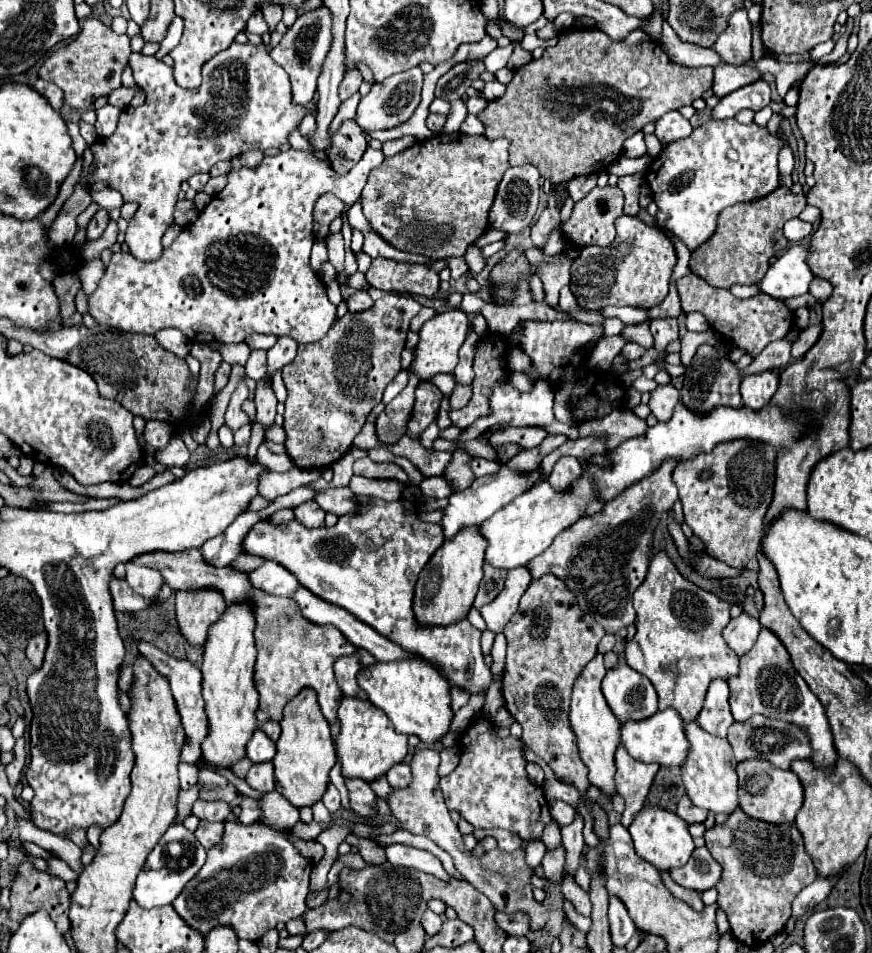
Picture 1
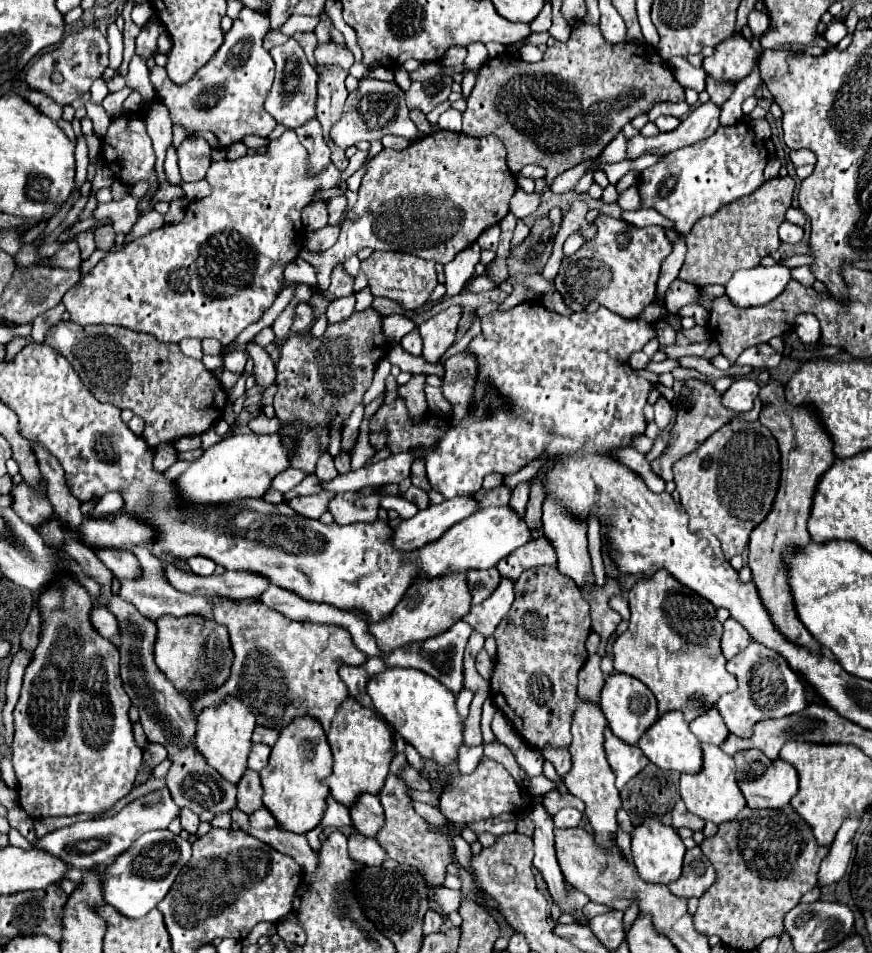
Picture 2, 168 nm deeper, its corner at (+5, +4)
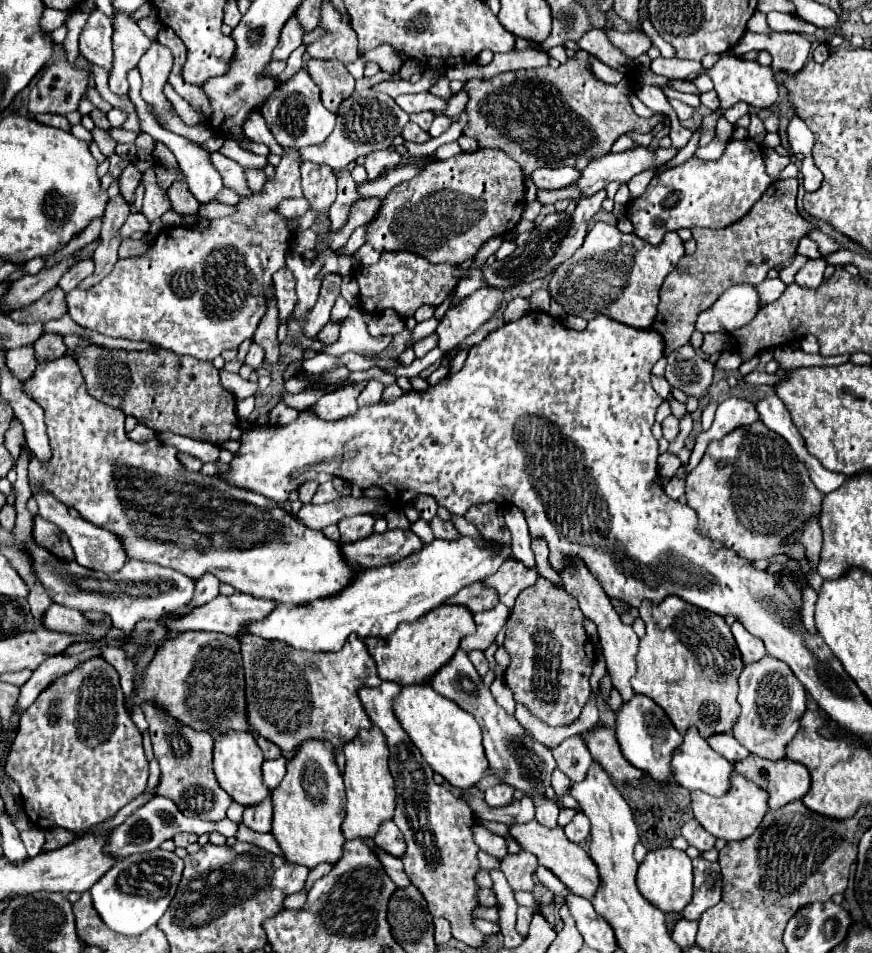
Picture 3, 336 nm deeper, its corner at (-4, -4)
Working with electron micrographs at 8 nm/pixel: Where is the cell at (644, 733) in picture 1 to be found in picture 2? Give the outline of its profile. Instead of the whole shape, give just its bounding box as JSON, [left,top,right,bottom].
[639,712,703,774]

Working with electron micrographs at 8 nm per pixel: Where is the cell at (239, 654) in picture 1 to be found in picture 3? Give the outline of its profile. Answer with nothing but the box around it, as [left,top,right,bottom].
[214,730,270,806]

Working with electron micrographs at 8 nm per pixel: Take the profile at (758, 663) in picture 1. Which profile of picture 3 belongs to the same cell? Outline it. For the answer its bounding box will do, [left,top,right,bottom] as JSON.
[732,656,808,760]

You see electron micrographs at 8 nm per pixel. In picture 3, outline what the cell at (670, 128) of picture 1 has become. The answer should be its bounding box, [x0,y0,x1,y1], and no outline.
[670,120,692,148]

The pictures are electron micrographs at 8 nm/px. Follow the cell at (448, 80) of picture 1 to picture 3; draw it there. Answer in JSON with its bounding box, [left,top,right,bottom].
[410,110,434,130]

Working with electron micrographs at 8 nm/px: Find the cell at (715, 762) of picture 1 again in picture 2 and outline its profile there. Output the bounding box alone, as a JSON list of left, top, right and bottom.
[681,744,745,826]

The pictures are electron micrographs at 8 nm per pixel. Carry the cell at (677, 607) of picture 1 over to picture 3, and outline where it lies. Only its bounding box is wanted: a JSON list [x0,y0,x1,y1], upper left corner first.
[630,596,744,738]

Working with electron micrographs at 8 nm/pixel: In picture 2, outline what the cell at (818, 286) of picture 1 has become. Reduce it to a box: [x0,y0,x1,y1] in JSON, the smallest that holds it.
[791,266,815,286]

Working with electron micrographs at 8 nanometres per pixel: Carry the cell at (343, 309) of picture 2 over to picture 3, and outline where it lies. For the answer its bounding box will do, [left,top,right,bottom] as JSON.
[318,320,344,344]

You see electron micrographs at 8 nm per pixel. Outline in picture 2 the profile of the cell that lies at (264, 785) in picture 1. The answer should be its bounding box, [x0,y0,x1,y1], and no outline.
[237,770,263,814]

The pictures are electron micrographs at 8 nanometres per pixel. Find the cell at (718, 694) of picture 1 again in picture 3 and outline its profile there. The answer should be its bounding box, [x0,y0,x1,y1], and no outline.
[706,734,750,762]

